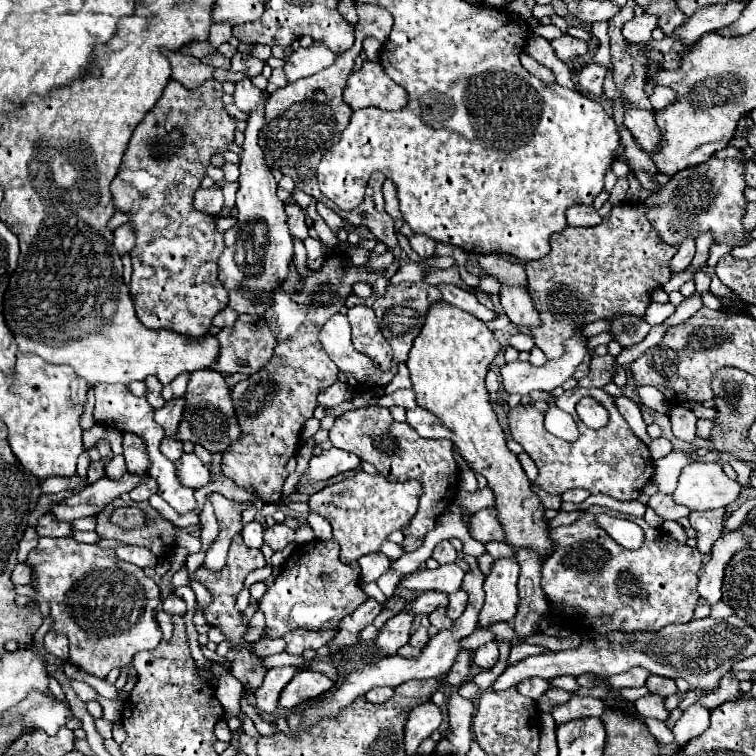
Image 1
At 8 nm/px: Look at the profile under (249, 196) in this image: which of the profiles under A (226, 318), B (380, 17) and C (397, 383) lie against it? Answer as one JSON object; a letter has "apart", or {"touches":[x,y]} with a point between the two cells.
{"A":{"touches":[233,310]},"B":{"touches":[258,141]},"C":"apart"}

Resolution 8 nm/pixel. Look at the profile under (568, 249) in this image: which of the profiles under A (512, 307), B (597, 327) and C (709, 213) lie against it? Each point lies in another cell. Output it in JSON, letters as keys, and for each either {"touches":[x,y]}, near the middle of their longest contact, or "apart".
{"A":{"touches":[534,307]},"B":{"touches":[592,322]},"C":{"touches":[655,229]}}

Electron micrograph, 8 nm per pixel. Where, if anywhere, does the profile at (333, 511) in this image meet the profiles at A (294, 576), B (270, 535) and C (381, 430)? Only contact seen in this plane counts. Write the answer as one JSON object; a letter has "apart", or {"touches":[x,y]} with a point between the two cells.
{"A":{"touches":[339,551]},"B":"apart","C":{"touches":[403,481]}}

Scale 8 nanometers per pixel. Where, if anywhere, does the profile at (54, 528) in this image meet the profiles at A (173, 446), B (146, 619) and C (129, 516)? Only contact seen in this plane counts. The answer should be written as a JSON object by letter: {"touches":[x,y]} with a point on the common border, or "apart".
{"A":"apart","B":{"touches":[54,537]},"C":"apart"}

